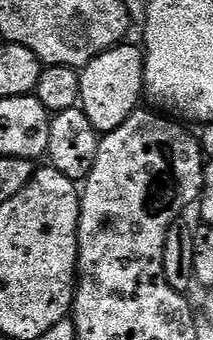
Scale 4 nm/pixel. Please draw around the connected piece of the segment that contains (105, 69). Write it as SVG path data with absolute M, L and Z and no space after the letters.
M122 42L116 48L109 48L80 69L81 96L79 107L85 112L91 126L97 133L113 132L133 112L138 111L145 91L145 58L140 47Z

